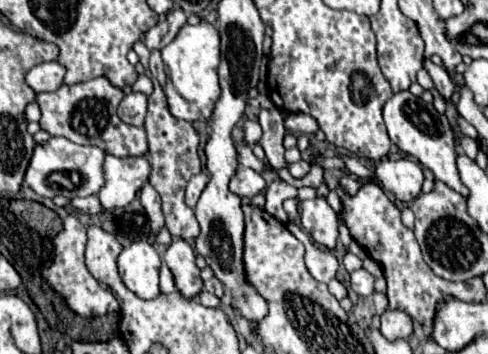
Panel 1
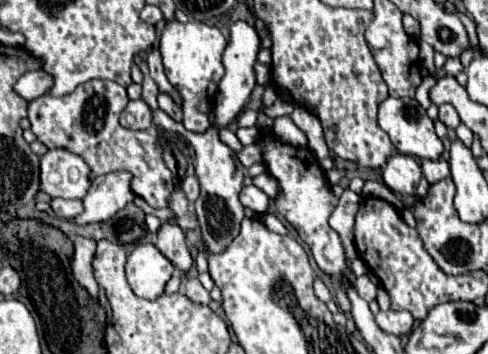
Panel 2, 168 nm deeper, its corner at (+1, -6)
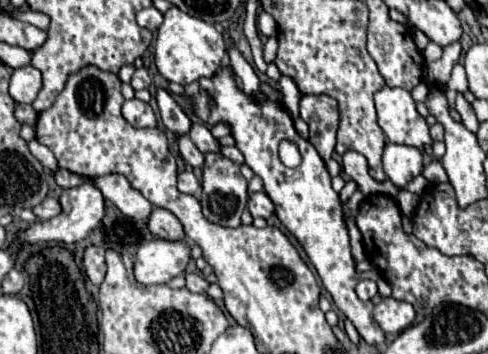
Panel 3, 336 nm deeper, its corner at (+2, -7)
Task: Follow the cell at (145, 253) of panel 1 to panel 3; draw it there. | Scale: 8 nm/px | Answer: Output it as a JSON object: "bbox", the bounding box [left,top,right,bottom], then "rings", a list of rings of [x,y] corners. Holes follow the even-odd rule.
{"bbox":[134,238,190,284],"rings":[[[154,238],[140,246],[134,262],[134,274],[140,284],[166,284],[182,274],[190,262],[190,244],[186,240]]]}

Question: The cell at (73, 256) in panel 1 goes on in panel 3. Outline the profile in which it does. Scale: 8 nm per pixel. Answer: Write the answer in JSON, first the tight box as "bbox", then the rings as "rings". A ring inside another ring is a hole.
{"bbox":[84,246,106,286],"rings":[[[90,246],[84,252],[84,270],[88,278],[98,286],[102,284],[106,276],[106,260],[104,260],[104,248],[100,246]]]}

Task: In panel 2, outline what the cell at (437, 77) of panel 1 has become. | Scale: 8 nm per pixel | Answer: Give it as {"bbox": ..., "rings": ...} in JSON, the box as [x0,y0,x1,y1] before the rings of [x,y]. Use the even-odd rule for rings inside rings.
{"bbox":[439,103,461,133],"rings":[[[443,103],[443,105],[439,105],[439,119],[447,125],[447,129],[453,133],[455,129],[457,129],[457,125],[461,123],[459,121],[459,115],[457,115],[457,111],[455,111],[455,107],[451,107],[449,103]]]}

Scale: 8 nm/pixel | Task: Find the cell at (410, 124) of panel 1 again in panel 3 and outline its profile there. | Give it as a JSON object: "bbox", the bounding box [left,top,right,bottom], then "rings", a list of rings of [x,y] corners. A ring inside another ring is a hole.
{"bbox":[374,86,432,148],"rings":[[[384,86],[374,94],[374,102],[378,112],[378,126],[384,130],[390,142],[416,148],[424,148],[424,144],[432,142],[428,124],[418,114],[416,102],[408,90]]]}

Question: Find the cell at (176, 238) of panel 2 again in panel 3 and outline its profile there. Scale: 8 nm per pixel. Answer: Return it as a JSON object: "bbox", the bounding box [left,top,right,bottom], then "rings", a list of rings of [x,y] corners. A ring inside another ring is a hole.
{"bbox":[148,208,186,240],"rings":[[[164,208],[152,210],[148,218],[148,228],[154,236],[164,240],[182,240],[186,236],[182,222],[170,210],[164,210]]]}

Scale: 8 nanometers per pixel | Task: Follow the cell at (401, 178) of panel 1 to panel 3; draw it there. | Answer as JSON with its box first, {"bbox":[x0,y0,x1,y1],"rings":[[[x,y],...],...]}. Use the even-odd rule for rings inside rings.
{"bbox":[384,142,422,188],"rings":[[[388,142],[384,146],[384,172],[400,188],[422,172],[422,150],[406,144]]]}

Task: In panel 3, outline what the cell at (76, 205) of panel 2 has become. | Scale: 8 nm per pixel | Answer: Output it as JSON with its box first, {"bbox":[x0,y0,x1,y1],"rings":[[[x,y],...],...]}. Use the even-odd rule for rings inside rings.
{"bbox":[32,198,60,220],"rings":[[[46,198],[42,204],[34,206],[32,212],[34,212],[40,220],[48,220],[48,218],[58,216],[58,212],[60,212],[60,204],[58,204],[58,200],[54,200],[54,198]]]}

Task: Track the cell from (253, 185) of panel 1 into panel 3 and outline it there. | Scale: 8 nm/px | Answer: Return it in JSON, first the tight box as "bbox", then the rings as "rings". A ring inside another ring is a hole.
{"bbox":[248,192,274,220],"rings":[[[256,192],[248,200],[248,210],[250,210],[250,214],[254,218],[260,216],[260,218],[266,220],[266,218],[270,218],[274,214],[274,204],[272,204],[272,200],[264,192]]]}

